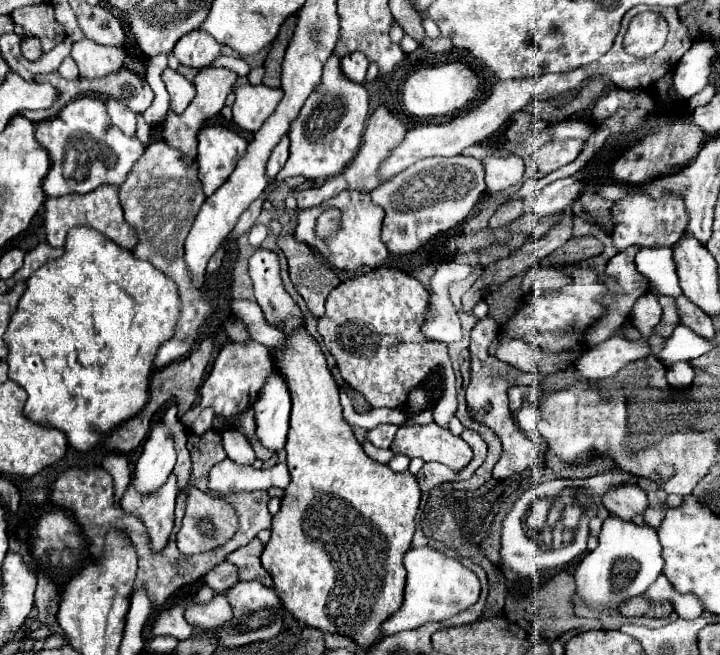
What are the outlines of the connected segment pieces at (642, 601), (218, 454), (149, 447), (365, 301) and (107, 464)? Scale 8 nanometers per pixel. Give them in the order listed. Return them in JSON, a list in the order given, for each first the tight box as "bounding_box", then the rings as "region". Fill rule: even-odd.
[{"bounding_box":[618,596,672,618],"region":[[[640,596],[640,598],[632,598],[632,600],[624,602],[624,604],[620,604],[618,610],[624,616],[652,616],[654,618],[654,616],[666,616],[666,614],[670,614],[672,606],[654,606],[644,596]]]},{"bounding_box":[188,426,226,490],"region":[[[214,426],[206,430],[204,434],[188,434],[188,450],[192,460],[192,474],[190,474],[190,486],[200,486],[208,490],[208,472],[214,464],[222,462],[226,458],[226,452],[222,448],[222,432]],[[198,478],[202,484],[198,484]]]},{"bounding_box":[134,424,176,494],"region":[[[156,424],[144,442],[142,456],[136,464],[136,480],[134,486],[138,492],[148,494],[156,492],[168,480],[170,472],[176,464],[176,450],[172,430],[164,424]]]},{"bounding_box":[318,268,458,428],"region":[[[376,268],[368,274],[344,280],[330,292],[326,312],[318,320],[318,332],[334,356],[342,378],[360,392],[372,408],[404,406],[408,394],[420,388],[440,364],[444,368],[444,390],[433,408],[433,419],[438,426],[448,428],[458,406],[456,378],[446,344],[428,340],[420,330],[430,310],[428,298],[428,288],[414,276],[396,268]]]},{"bounding_box":[102,452,130,500],"region":[[[112,452],[102,458],[102,466],[112,474],[114,486],[116,486],[116,500],[122,498],[122,492],[126,490],[130,482],[130,470],[128,470],[128,458],[124,454]]]}]

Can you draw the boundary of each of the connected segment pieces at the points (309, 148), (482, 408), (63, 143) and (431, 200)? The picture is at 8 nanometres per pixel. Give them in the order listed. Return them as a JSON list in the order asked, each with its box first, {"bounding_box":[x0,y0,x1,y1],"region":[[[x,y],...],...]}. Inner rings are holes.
[{"bounding_box":[230,52,368,240],"region":[[[332,52],[328,62],[324,64],[320,86],[308,96],[308,100],[300,108],[298,116],[292,120],[290,132],[284,134],[280,144],[276,144],[276,148],[272,148],[272,152],[270,152],[270,158],[266,162],[266,174],[270,178],[270,184],[268,184],[266,192],[258,200],[254,200],[248,206],[248,210],[240,216],[236,228],[230,234],[230,240],[240,238],[246,230],[250,230],[254,226],[254,222],[262,210],[262,202],[268,198],[268,190],[272,190],[272,186],[284,182],[290,176],[326,180],[330,176],[340,174],[350,164],[352,156],[356,156],[356,152],[360,148],[360,140],[366,130],[366,120],[368,120],[368,92],[362,84],[356,84],[344,76],[344,72],[340,68],[340,56],[336,52]],[[288,146],[290,146],[290,156],[288,156]]]},{"bounding_box":[466,316,538,478],"region":[[[486,316],[476,322],[476,326],[470,330],[470,354],[472,354],[472,378],[470,386],[466,388],[466,402],[472,412],[472,418],[480,424],[486,424],[502,442],[502,456],[498,464],[494,466],[494,478],[510,478],[514,474],[524,472],[530,468],[538,456],[538,446],[516,426],[510,410],[508,410],[508,388],[510,386],[534,386],[534,374],[516,370],[514,366],[496,360],[488,354],[488,346],[498,338],[498,324],[494,318]]]},{"bounding_box":[36,98,144,198],"region":[[[76,98],[56,118],[36,124],[36,140],[48,150],[52,168],[44,180],[44,192],[50,198],[66,194],[88,194],[102,184],[120,186],[128,178],[132,164],[144,154],[138,138],[124,136],[106,112],[100,98]]]},{"bounding_box":[372,156,484,256],"region":[[[468,156],[420,160],[372,190],[372,200],[386,210],[380,238],[390,254],[402,256],[416,252],[432,236],[462,224],[484,192],[484,164],[480,160]]]}]

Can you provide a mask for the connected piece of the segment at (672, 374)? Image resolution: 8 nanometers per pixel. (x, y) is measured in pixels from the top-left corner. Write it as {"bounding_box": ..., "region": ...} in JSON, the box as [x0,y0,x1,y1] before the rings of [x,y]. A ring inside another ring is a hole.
{"bounding_box":[667,362,696,388],"region":[[[678,362],[672,364],[667,370],[667,381],[672,388],[684,388],[692,385],[692,380],[696,376],[696,370],[692,368],[690,362]]]}

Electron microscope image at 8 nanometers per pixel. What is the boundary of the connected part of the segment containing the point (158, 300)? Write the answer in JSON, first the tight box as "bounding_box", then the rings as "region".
{"bounding_box":[4,226,180,452],"region":[[[76,226],[72,228],[72,232],[68,232],[66,236],[66,246],[64,246],[64,256],[56,258],[56,260],[48,260],[48,264],[40,266],[40,270],[36,270],[28,280],[26,280],[26,292],[18,302],[16,312],[12,314],[10,322],[8,322],[8,330],[4,334],[4,342],[8,348],[8,378],[18,382],[26,394],[26,406],[24,406],[24,416],[28,416],[30,420],[36,420],[36,424],[48,424],[50,428],[58,428],[66,434],[68,438],[68,446],[72,446],[78,452],[88,452],[94,446],[98,446],[118,424],[122,424],[124,420],[136,416],[148,402],[148,388],[150,388],[150,376],[154,372],[154,358],[158,348],[170,340],[174,336],[178,318],[180,318],[180,296],[178,296],[178,288],[176,284],[158,268],[154,268],[150,262],[146,260],[138,260],[130,250],[118,246],[116,242],[112,242],[110,238],[106,238],[104,234],[100,234],[98,230],[90,228],[90,226]]]}

